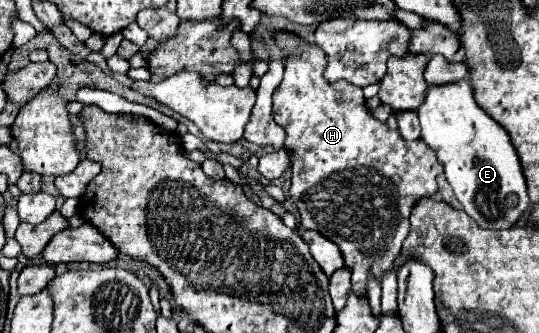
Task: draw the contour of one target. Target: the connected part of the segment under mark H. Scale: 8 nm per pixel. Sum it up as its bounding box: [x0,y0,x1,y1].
[271,30,443,294]

